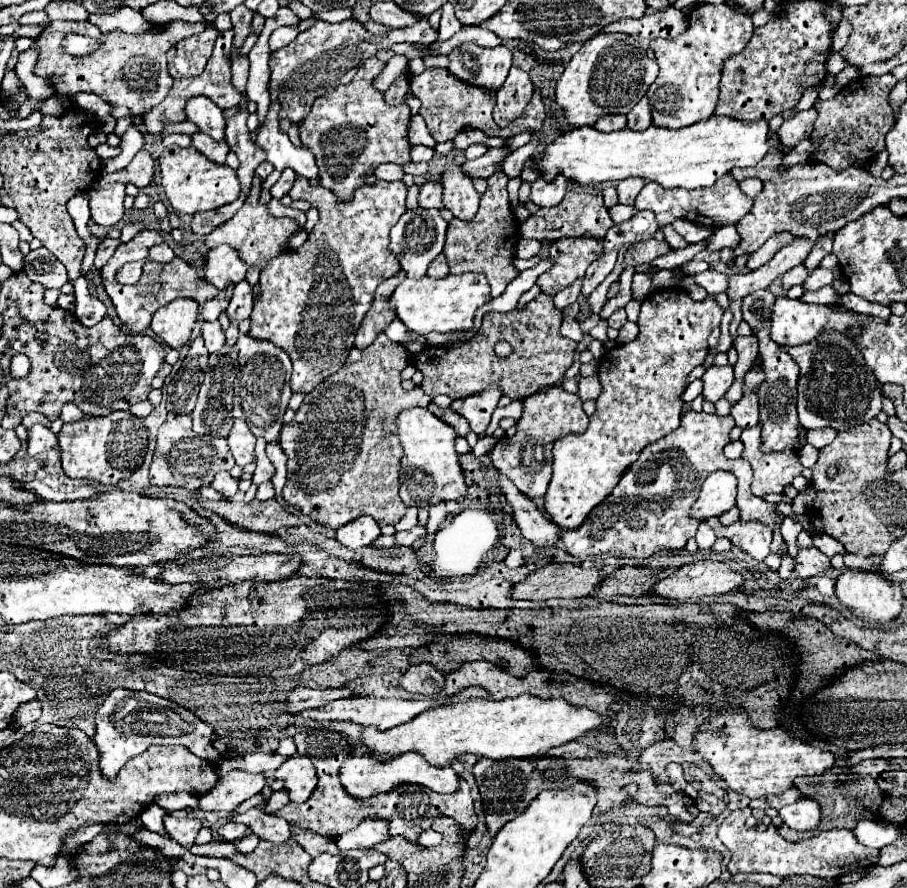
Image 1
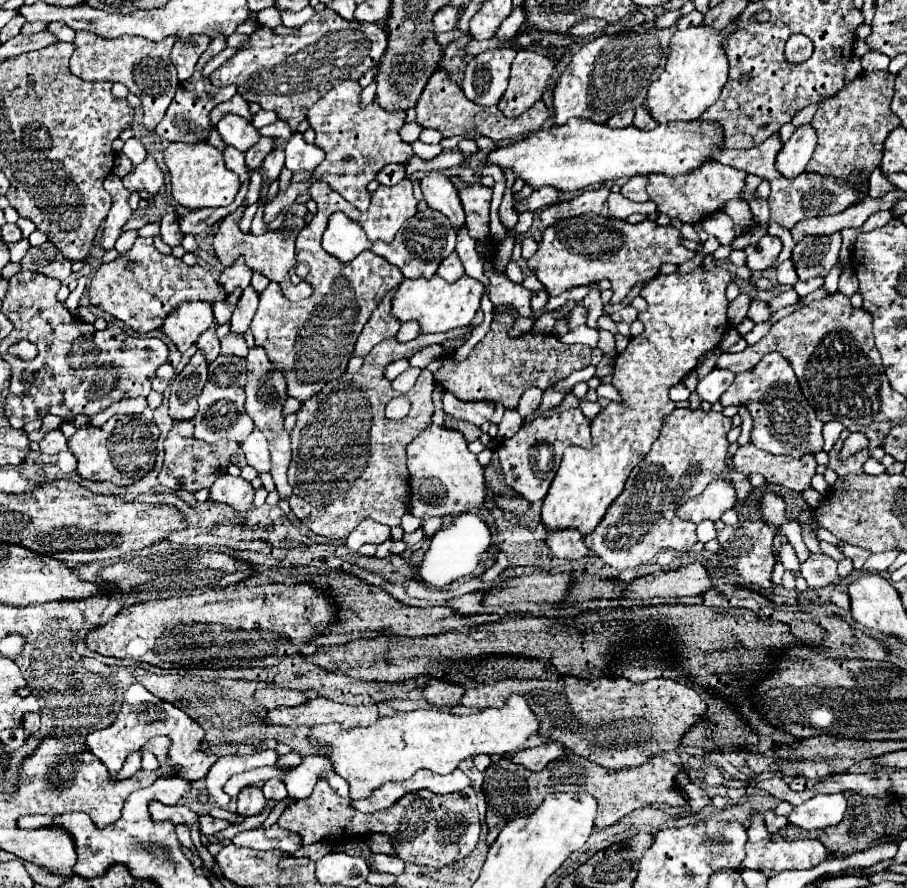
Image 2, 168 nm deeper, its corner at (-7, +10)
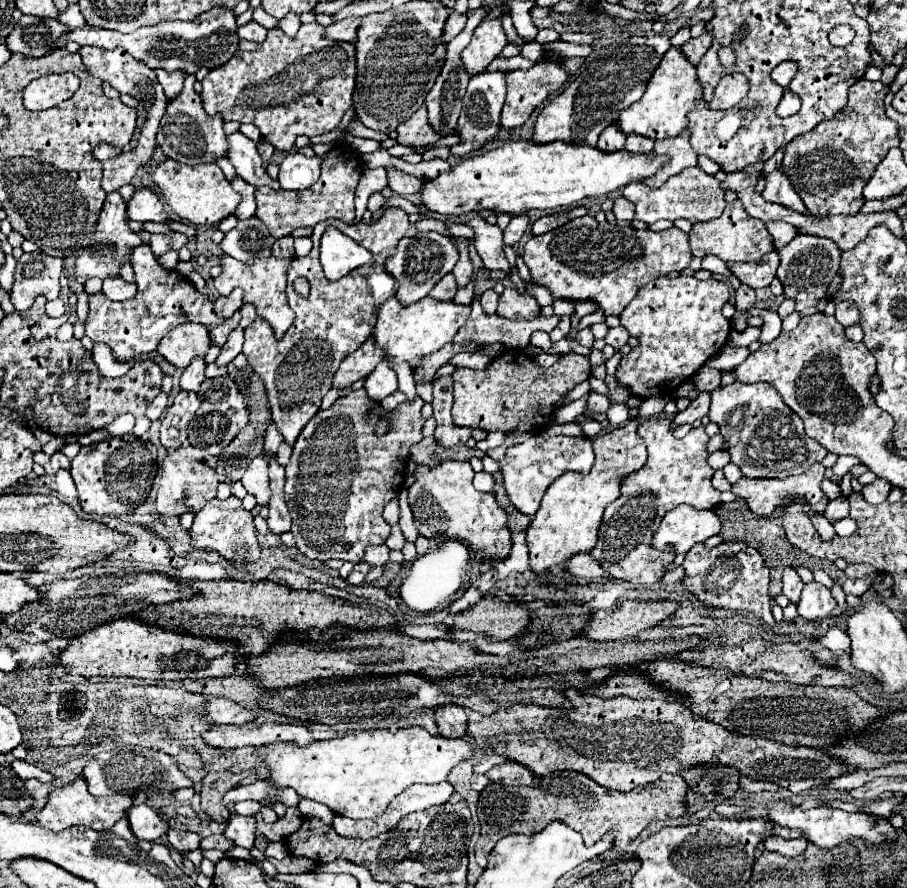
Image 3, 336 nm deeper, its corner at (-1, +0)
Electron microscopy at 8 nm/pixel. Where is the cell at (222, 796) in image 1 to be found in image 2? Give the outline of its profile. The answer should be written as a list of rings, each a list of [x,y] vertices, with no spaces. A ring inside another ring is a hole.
[[[245,786],[241,788],[239,796],[237,796],[237,810],[239,814],[259,814],[263,808],[265,808],[267,800],[265,796],[261,794],[261,788],[259,786]]]

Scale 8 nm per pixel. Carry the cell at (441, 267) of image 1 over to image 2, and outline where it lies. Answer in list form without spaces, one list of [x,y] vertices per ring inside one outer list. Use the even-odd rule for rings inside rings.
[[[453,252],[453,254],[449,254],[449,256],[441,262],[441,266],[437,268],[437,276],[445,278],[447,282],[455,282],[457,278],[461,278],[461,276],[463,276],[463,266],[461,266],[459,256],[457,256],[455,252]]]

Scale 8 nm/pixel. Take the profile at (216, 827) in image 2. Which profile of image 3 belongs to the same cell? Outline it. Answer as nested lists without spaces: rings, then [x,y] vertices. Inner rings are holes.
[[[169,830],[167,840],[179,854],[187,854],[191,850],[197,850],[201,838],[193,832],[187,832],[187,830]]]

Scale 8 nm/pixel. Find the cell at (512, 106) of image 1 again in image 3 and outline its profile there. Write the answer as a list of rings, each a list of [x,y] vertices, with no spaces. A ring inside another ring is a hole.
[[[553,56],[541,58],[529,70],[508,72],[506,74],[507,94],[505,106],[503,106],[503,112],[501,112],[501,126],[503,128],[519,128],[545,98],[555,94],[569,80],[569,76],[571,74],[565,70],[563,62],[559,58],[553,58]]]

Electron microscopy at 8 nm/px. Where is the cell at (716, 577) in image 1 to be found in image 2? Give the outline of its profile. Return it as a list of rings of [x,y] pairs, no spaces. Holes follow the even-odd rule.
[[[691,562],[677,570],[643,576],[627,586],[625,598],[653,598],[653,596],[697,596],[713,586],[709,570],[701,562]]]

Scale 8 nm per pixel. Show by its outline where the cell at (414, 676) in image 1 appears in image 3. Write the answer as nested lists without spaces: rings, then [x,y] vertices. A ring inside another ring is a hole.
[[[461,706],[437,708],[435,722],[443,738],[463,738],[467,734],[467,712]]]

